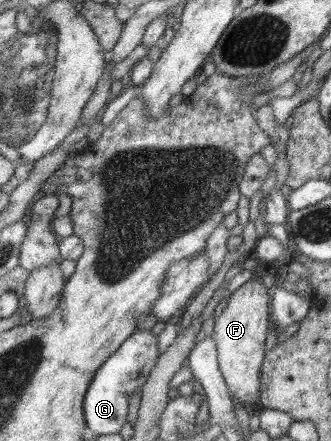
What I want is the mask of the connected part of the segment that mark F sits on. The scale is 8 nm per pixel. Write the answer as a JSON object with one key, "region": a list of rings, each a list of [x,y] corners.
{"region":[[[262,272],[253,273],[246,283],[234,290],[219,317],[214,319],[214,327],[210,336],[215,341],[218,368],[231,392],[231,398],[240,403],[255,404],[259,391],[260,371],[265,358],[265,341],[269,328],[272,326],[270,315],[270,296],[265,285],[260,281]]]}

